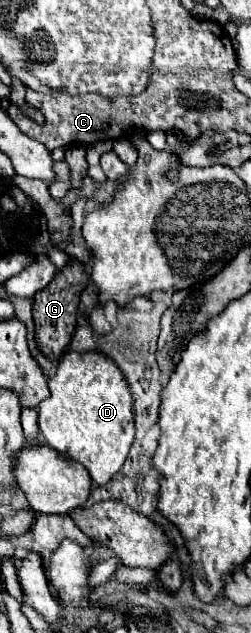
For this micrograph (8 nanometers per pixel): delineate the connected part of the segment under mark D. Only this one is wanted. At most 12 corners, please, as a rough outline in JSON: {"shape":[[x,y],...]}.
{"shape":[[67,351],[41,439],[105,485],[133,445],[117,365]]}

